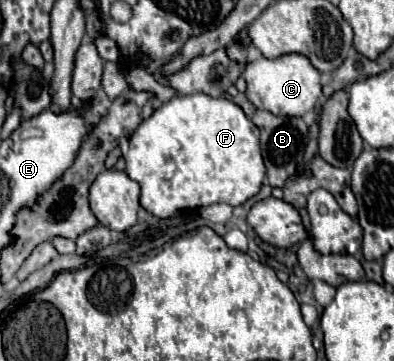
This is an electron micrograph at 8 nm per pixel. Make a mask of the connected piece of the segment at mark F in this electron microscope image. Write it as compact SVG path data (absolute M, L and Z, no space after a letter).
M204 93L174 95L162 103L146 121L138 125L130 137L130 149L126 153L126 175L140 183L140 205L158 219L176 215L178 211L200 209L212 203L228 203L232 207L242 205L254 197L264 179L264 161L258 145L258 127L244 115L244 111L226 97L210 97Z

